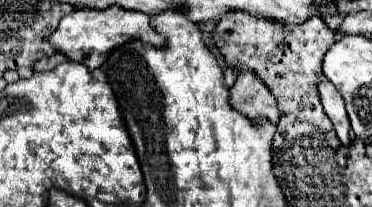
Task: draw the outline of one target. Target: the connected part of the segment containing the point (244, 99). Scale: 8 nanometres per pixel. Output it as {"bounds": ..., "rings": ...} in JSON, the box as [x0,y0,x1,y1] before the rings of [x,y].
{"bounds":[229,73,279,125],"rings":[[[241,73],[235,85],[229,89],[229,105],[243,113],[247,119],[267,119],[269,123],[277,125],[279,111],[277,101],[267,93],[265,85],[253,73]]]}

